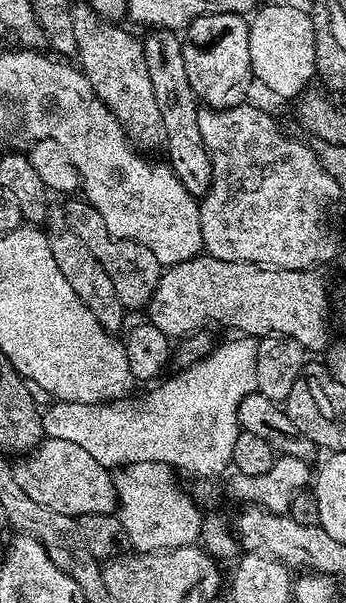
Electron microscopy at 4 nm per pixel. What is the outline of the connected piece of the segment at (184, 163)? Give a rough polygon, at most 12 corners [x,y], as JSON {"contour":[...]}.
{"contour":[[172,29],[144,34],[167,164],[202,198],[213,164]]}

